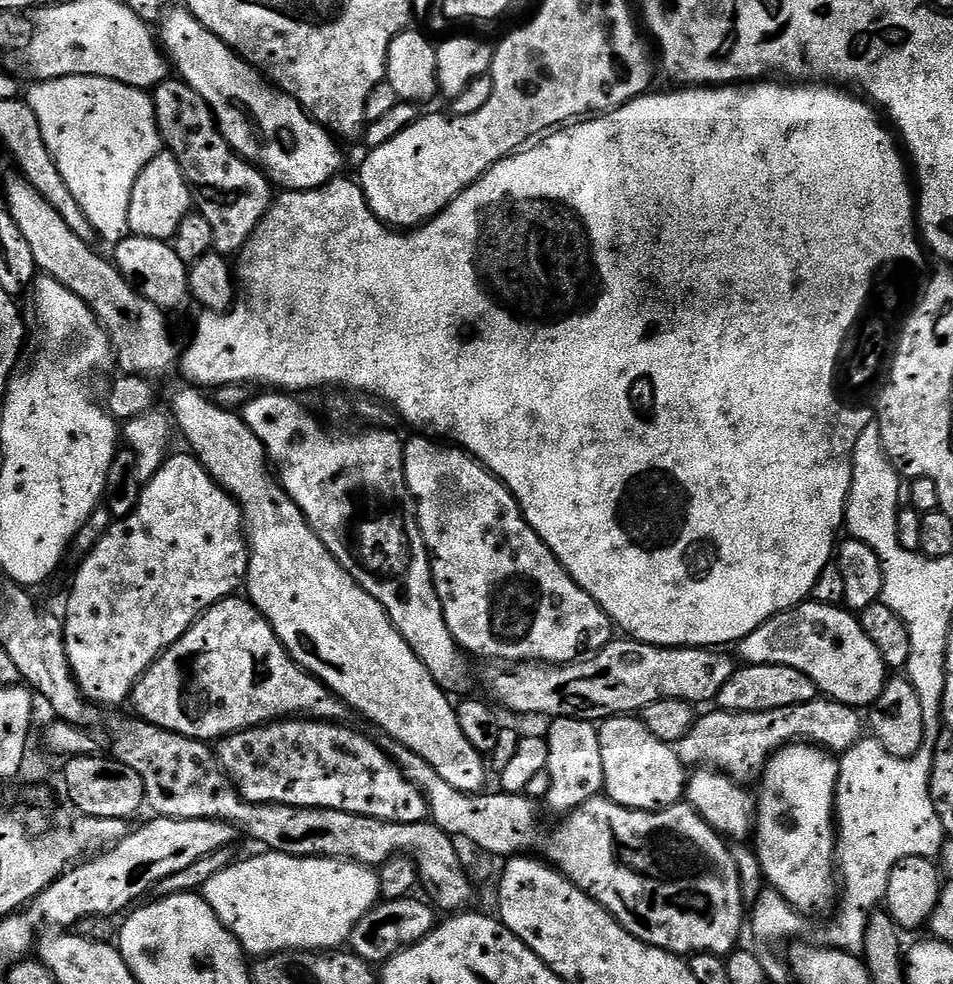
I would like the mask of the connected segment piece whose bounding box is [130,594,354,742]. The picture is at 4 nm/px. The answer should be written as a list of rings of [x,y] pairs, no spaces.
[[[240,594],[228,596],[222,602],[218,602],[214,606],[210,606],[199,616],[194,623],[186,630],[186,634],[182,634],[182,638],[178,638],[178,642],[174,642],[174,646],[170,646],[156,659],[142,674],[142,678],[134,687],[132,687],[132,695],[130,697],[130,705],[137,717],[146,722],[150,722],[159,728],[170,730],[179,736],[189,736],[195,740],[205,742],[219,742],[226,736],[233,736],[235,732],[242,732],[246,728],[257,728],[263,724],[270,724],[278,720],[286,720],[289,718],[307,718],[309,720],[322,720],[326,724],[343,725],[348,719],[353,719],[354,713],[340,697],[334,695],[332,691],[322,683],[318,677],[312,676],[302,667],[299,662],[282,646],[282,642],[278,638],[278,634],[274,634],[274,630],[270,626],[270,622],[266,622],[266,618],[256,607],[252,601]]]

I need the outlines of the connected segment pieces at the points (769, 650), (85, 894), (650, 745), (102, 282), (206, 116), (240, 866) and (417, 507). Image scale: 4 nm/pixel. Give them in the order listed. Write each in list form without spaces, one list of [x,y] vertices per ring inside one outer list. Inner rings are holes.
[[[805,602],[789,612],[780,612],[758,626],[758,630],[751,632],[745,640],[739,641],[739,648],[739,659],[745,665],[777,664],[802,670],[802,674],[806,674],[806,678],[814,682],[817,693],[823,694],[827,699],[837,700],[839,704],[849,704],[857,710],[867,709],[878,699],[890,676],[889,669],[882,662],[882,654],[878,654],[878,646],[874,646],[874,642],[866,638],[866,630],[862,630],[859,619],[851,611],[834,604]]]
[[[156,816],[141,828],[133,827],[126,839],[113,848],[101,851],[87,862],[69,867],[43,894],[31,901],[30,908],[46,923],[57,924],[60,927],[57,929],[60,930],[71,929],[68,928],[71,924],[76,926],[95,916],[123,913],[137,902],[143,901],[143,896],[155,890],[162,878],[170,878],[170,874],[178,874],[178,870],[194,866],[194,862],[198,862],[198,858],[206,858],[206,854],[232,848],[236,836],[238,837],[236,827],[221,820],[179,820]]]
[[[635,715],[627,716],[612,716],[610,719],[603,721],[599,725],[600,730],[600,745],[602,746],[602,770],[604,771],[604,792],[608,799],[616,804],[621,804],[624,808],[635,808],[637,812],[659,812],[661,808],[670,808],[673,804],[681,803],[682,797],[686,792],[686,769],[681,764],[680,759],[676,756],[676,749],[673,745],[662,742],[658,738],[654,738],[654,734],[650,734],[650,730],[646,730],[641,719]]]
[[[13,174],[2,185],[6,207],[10,218],[22,230],[22,238],[30,242],[30,254],[34,254],[37,269],[45,276],[52,276],[66,290],[78,294],[82,302],[86,302],[92,313],[100,320],[108,334],[114,360],[120,363],[120,372],[145,378],[157,378],[168,367],[178,360],[178,348],[172,345],[172,336],[168,333],[168,324],[164,321],[165,313],[156,304],[152,304],[136,291],[111,259],[103,260],[92,249],[89,241],[78,238],[66,222],[62,222],[62,214],[30,186],[30,182],[19,174]]]
[[[164,80],[156,85],[151,98],[156,105],[156,125],[163,147],[178,158],[178,166],[182,166],[182,174],[192,189],[195,207],[210,222],[210,230],[214,230],[213,249],[221,256],[235,257],[268,213],[274,199],[273,185],[265,173],[228,145],[206,98],[185,80]]]
[[[265,851],[264,856],[252,856],[249,860],[237,859],[222,869],[210,882],[206,882],[202,889],[204,901],[212,907],[214,914],[228,927],[228,931],[235,936],[245,953],[252,958],[271,956],[274,952],[318,952],[321,950],[336,950],[349,943],[354,926],[370,911],[376,907],[381,899],[380,877],[365,864],[354,864],[350,860],[323,860],[322,858],[294,858],[281,852]]]
[[[424,434],[413,436],[416,436],[413,440],[403,441],[404,485],[408,487],[409,497],[414,505],[416,524],[420,527],[420,533],[428,551],[428,559],[432,561],[432,581],[436,587],[438,602],[442,602],[442,614],[446,618],[446,626],[450,626],[450,634],[454,634],[457,644],[464,649],[465,653],[472,655],[473,652],[476,656],[485,656],[488,662],[570,664],[573,660],[587,657],[607,646],[614,636],[611,618],[600,609],[600,603],[591,594],[576,584],[572,575],[560,565],[560,559],[544,545],[544,540],[526,523],[524,515],[520,513],[519,502],[512,497],[512,491],[494,473],[489,472],[475,456],[468,455],[459,447],[445,446]]]

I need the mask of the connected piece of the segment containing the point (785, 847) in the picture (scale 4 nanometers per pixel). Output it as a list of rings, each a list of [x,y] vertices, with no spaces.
[[[798,743],[788,744],[773,754],[758,780],[760,796],[758,792],[754,800],[756,856],[760,859],[760,868],[768,879],[767,883],[801,914],[831,913],[838,904],[838,872],[834,861],[838,856],[836,783],[839,773],[840,765],[833,753],[814,744]]]

